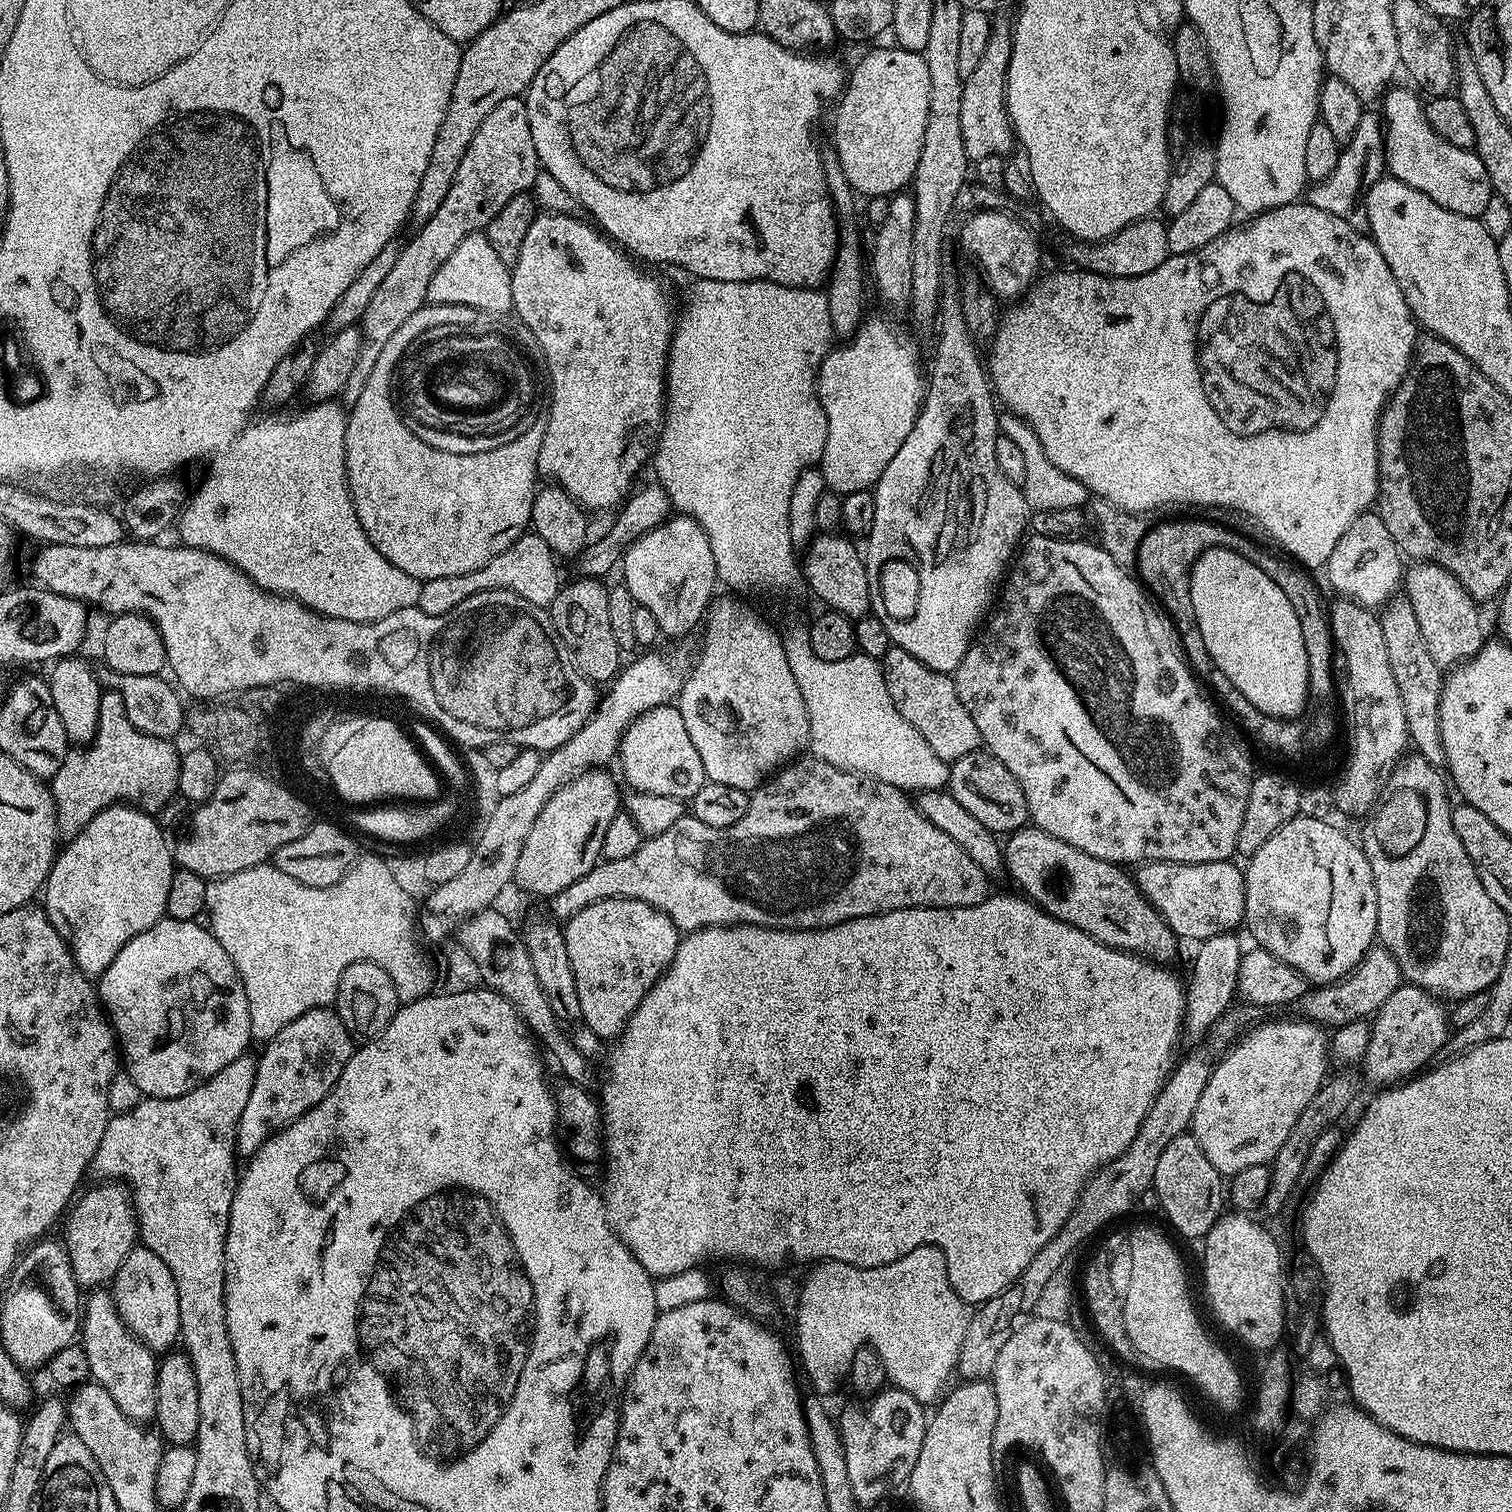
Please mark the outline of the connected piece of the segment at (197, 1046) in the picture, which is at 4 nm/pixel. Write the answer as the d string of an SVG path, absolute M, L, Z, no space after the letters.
M165 918L154 926L150 926L150 930L130 938L130 942L126 942L126 946L122 946L122 950L118 950L114 962L110 962L110 966L106 966L106 970L98 977L98 999L116 1033L118 1048L122 1053L123 1071L127 1072L128 1077L134 1082L134 1086L138 1086L140 1095L144 1098L149 1096L174 1098L194 1090L202 1082L206 1082L214 1074L218 1074L218 1070L230 1066L230 1062L245 1055L249 1051L248 1044L253 1043L246 990L242 986L234 962L230 962L230 954L226 954L226 950L222 950L222 946L214 939L211 931L195 927L190 920Z

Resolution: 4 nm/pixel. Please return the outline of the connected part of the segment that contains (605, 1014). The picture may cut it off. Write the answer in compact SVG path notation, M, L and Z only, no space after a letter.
M630 898L594 902L571 916L562 931L582 1005L580 1020L594 1035L611 1041L624 1031L642 998L670 966L682 933L665 912Z

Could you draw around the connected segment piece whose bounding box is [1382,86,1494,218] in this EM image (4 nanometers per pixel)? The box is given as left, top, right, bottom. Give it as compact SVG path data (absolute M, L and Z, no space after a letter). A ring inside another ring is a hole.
M1389 87L1382 97L1384 162L1387 171L1397 180L1405 180L1414 186L1414 190L1422 190L1426 198L1438 202L1438 206L1454 214L1480 217L1494 195L1490 174L1486 174L1482 158L1478 158L1475 150L1450 146L1446 138L1434 134L1434 126L1430 126L1424 113L1425 101L1419 100L1411 87L1396 87Z

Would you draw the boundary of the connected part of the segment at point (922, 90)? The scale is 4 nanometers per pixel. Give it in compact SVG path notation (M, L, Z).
M891 47L866 53L850 68L835 105L836 121L832 124L831 143L850 186L864 198L891 197L907 189L922 154L922 138L926 138L930 70L926 70L921 53Z

